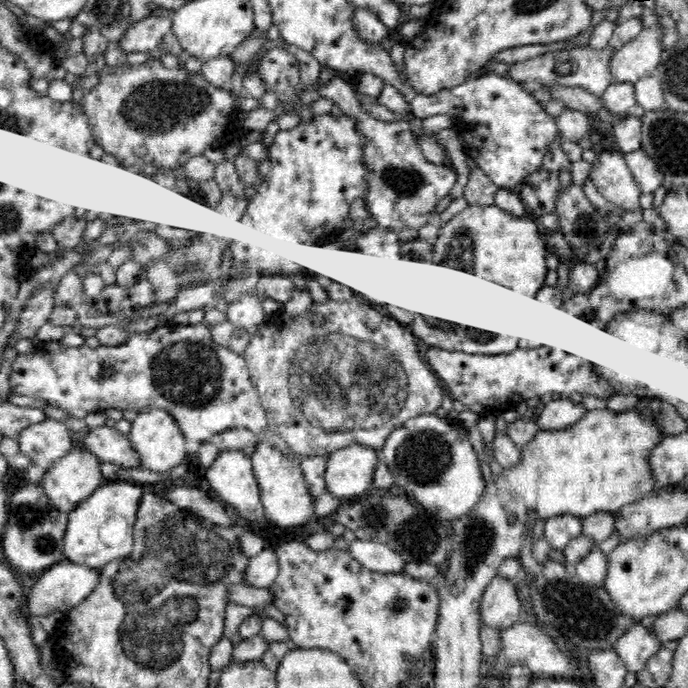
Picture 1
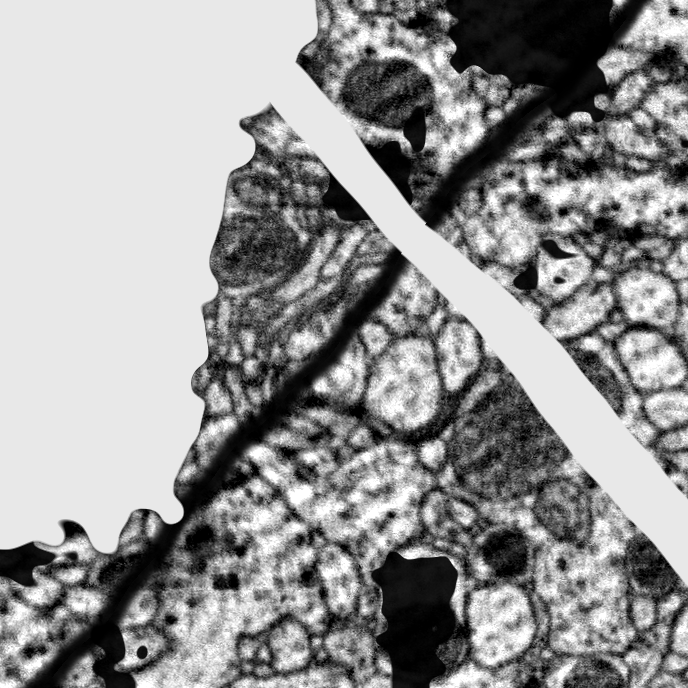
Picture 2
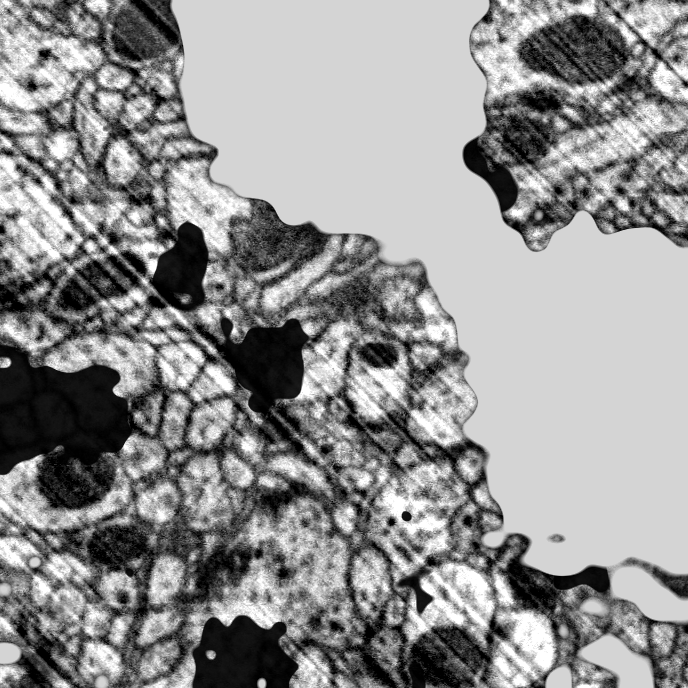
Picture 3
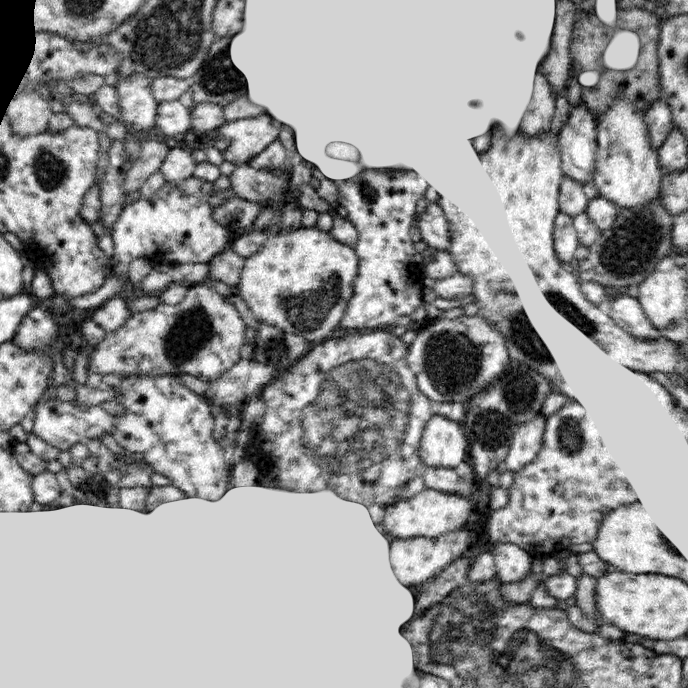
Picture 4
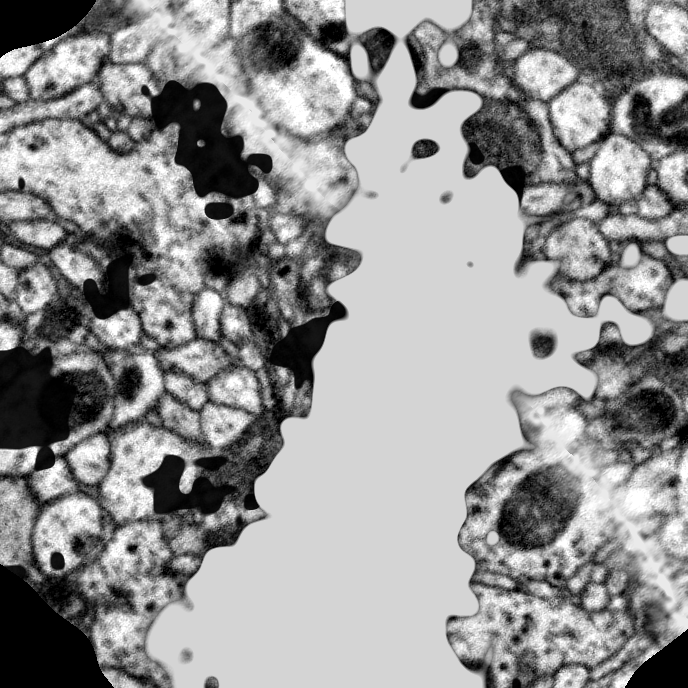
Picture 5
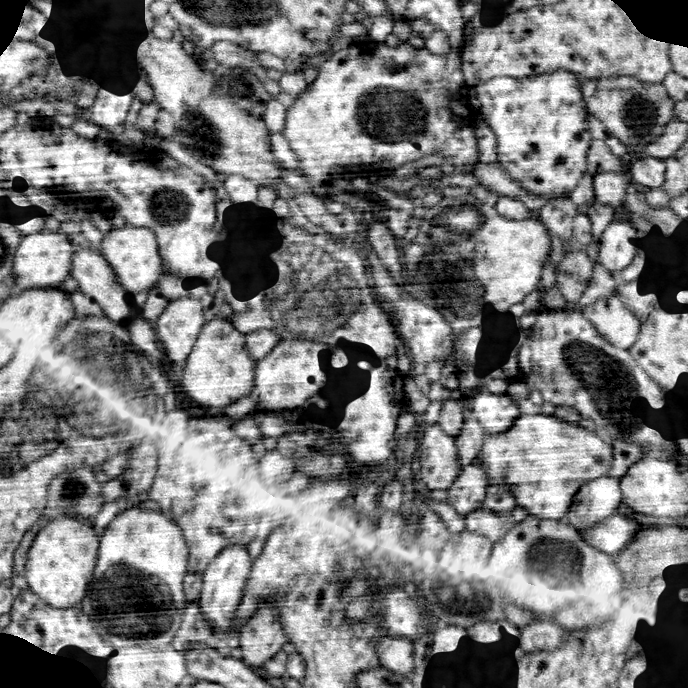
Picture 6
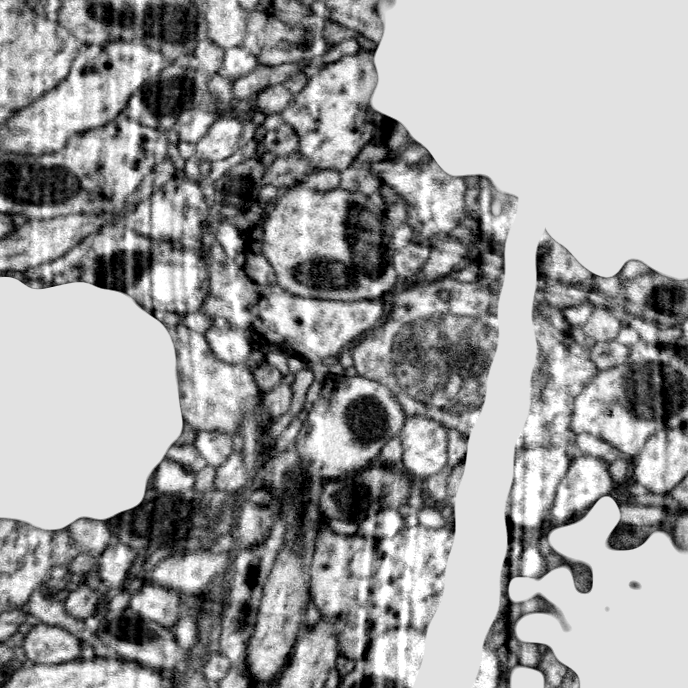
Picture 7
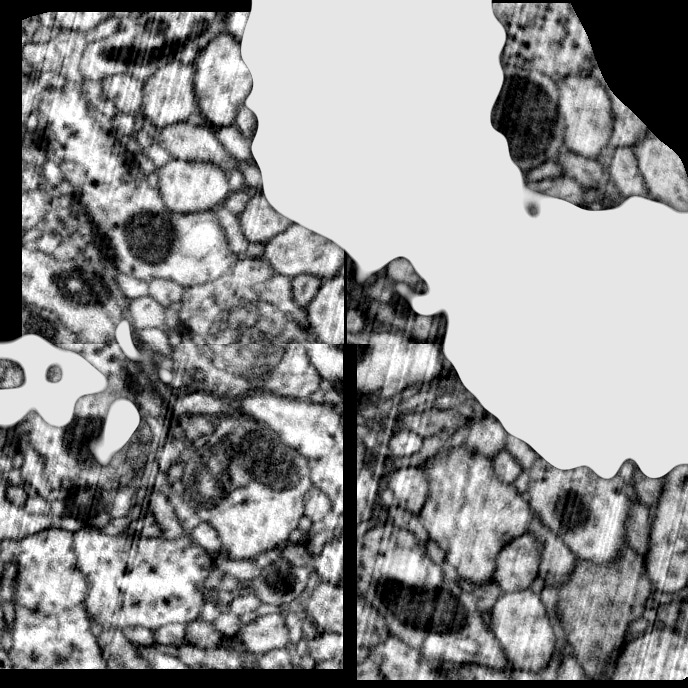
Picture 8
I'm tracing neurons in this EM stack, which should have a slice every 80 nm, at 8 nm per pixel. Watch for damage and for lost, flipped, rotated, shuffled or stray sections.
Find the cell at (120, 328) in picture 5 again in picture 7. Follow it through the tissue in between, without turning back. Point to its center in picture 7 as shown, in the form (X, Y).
(171, 477)

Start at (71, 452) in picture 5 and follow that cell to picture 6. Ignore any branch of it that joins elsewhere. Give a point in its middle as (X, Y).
(600, 498)

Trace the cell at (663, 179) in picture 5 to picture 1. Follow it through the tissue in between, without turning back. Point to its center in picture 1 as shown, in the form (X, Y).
(45, 443)

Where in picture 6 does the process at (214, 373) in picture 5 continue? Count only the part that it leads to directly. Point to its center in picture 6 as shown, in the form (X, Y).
(438, 465)

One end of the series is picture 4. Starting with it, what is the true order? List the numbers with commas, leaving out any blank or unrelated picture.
4, 1, 7, 8, 6, 2, 3, 5

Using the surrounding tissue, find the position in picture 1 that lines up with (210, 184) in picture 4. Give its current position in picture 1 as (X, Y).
(556, 158)

